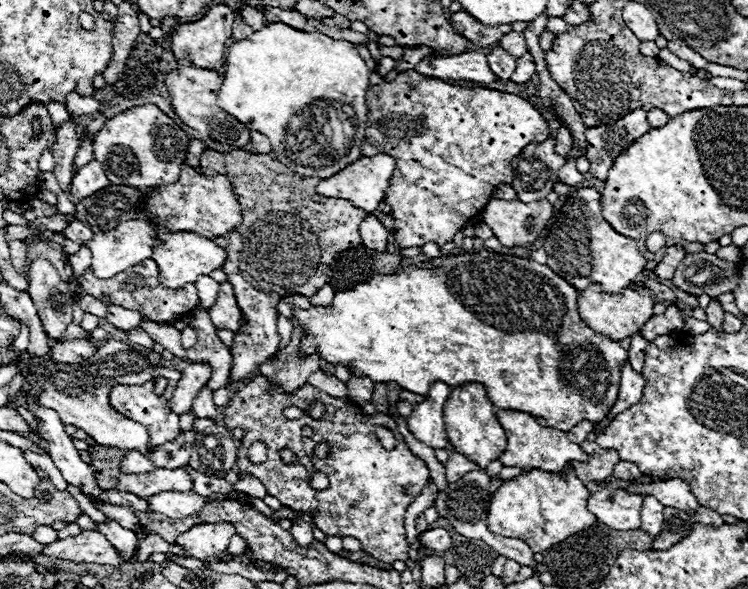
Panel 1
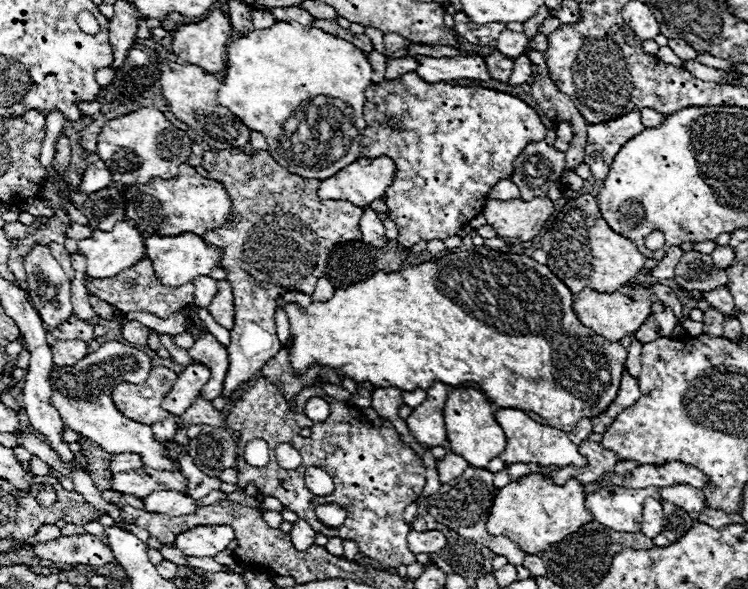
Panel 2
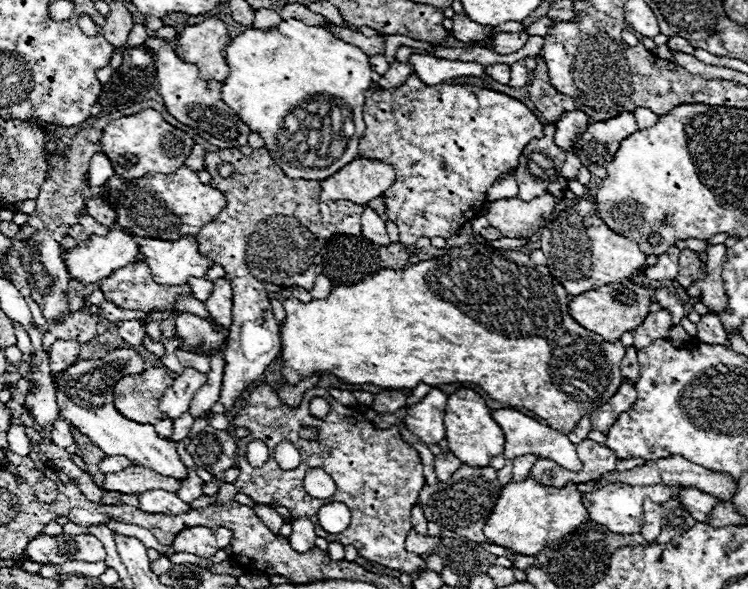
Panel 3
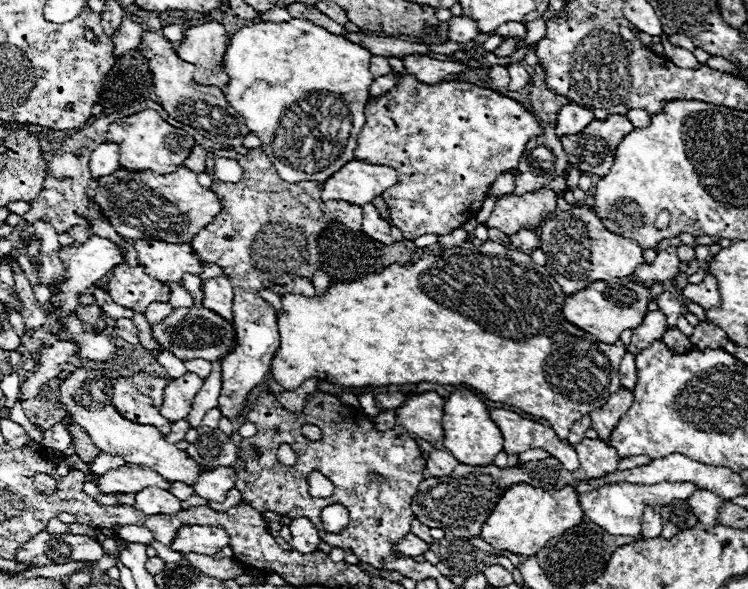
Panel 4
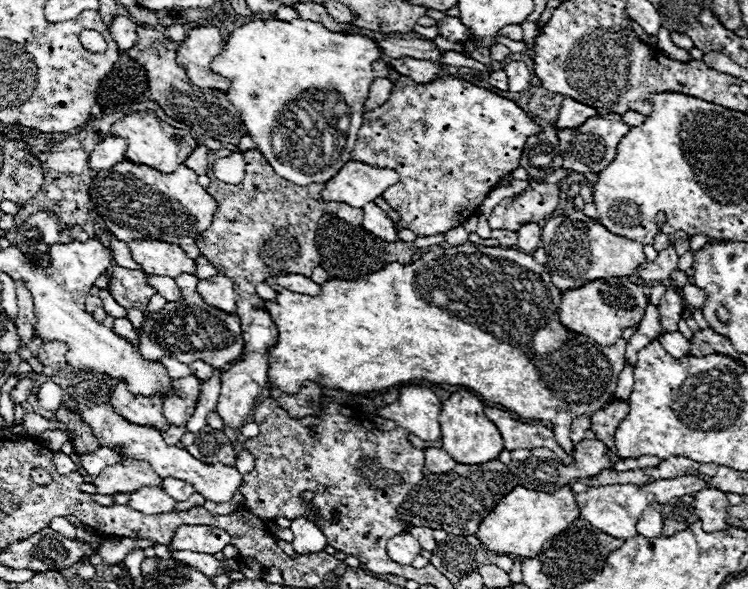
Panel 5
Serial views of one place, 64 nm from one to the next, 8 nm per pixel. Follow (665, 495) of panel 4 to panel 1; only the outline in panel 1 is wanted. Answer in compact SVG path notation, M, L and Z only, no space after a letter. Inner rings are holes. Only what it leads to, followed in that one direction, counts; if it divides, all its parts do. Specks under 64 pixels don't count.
M602 488L590 496L588 510L598 518L598 522L614 530L638 530L642 500L644 496L628 494L622 488Z

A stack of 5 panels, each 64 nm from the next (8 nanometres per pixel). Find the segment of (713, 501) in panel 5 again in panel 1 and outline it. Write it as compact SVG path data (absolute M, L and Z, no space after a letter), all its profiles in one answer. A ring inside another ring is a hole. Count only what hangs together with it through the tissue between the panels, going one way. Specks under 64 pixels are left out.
M674 478L674 480L664 480L664 482L654 482L654 484L632 484L624 488L634 494L644 494L644 496L654 496L658 498L664 506L672 506L676 510L682 510L686 514L694 514L696 508L700 506L690 492L688 484Z

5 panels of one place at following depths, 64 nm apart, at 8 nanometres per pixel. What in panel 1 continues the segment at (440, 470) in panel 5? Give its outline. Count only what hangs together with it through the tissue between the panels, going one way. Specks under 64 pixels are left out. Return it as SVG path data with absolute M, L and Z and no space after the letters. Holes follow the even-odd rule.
M452 452L448 458L448 464L446 464L446 480L458 482L462 476L466 476L472 470L478 470L478 466L472 460L468 460L464 454Z

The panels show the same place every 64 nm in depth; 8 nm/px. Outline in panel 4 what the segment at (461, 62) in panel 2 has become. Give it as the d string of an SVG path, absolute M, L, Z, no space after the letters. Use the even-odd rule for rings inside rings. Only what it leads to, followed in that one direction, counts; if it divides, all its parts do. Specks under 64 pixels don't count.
M404 56L402 62L404 62L406 72L414 74L424 84L438 84L446 76L474 70L464 64L456 64L450 60L436 60L436 58L428 58L428 56Z

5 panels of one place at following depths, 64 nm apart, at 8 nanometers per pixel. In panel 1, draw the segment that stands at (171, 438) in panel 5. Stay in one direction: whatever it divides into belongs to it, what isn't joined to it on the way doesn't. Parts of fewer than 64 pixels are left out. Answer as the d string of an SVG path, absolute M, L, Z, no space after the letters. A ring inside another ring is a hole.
M204 386L204 390L194 400L192 412L196 414L196 418L214 418L216 420L216 406L212 402L212 390L208 390L208 386Z

